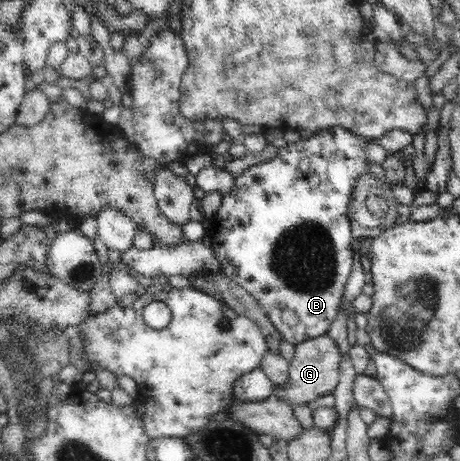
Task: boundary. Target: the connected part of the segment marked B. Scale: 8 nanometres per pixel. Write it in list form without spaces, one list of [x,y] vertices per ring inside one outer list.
[[[329,127],[325,130],[315,132],[309,138],[301,138],[295,143],[289,142],[286,146],[280,147],[278,155],[270,161],[254,164],[247,167],[243,172],[235,177],[235,182],[228,195],[223,196],[221,206],[218,211],[213,213],[213,217],[206,222],[206,236],[212,241],[211,248],[215,257],[221,264],[221,272],[224,273],[234,284],[242,287],[253,295],[256,302],[262,307],[271,323],[282,334],[282,339],[297,345],[309,339],[314,339],[319,335],[325,334],[330,329],[332,321],[339,313],[339,305],[344,294],[345,285],[352,272],[353,259],[355,253],[352,249],[352,224],[348,217],[348,207],[352,199],[352,191],[356,185],[356,179],[364,173],[368,173],[368,167],[372,162],[366,156],[366,145],[370,145],[370,138],[360,138],[354,133],[340,127]]]

